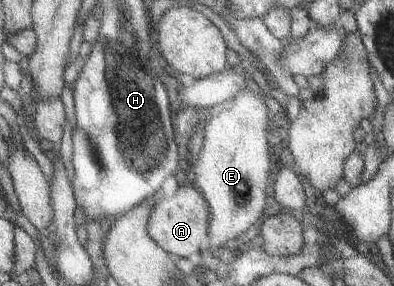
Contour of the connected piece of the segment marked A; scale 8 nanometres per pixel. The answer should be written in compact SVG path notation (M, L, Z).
M193 182L186 183L179 187L173 195L160 195L157 198L153 215L149 224L150 234L167 251L170 251L177 258L194 256L202 253L202 242L206 238L208 230L209 203L205 195Z

